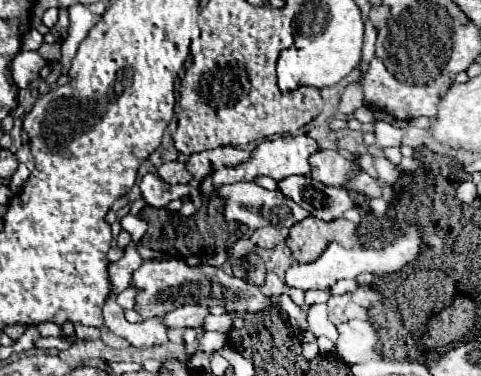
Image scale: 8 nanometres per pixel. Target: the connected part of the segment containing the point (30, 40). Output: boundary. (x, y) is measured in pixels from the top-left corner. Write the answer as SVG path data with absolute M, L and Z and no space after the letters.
M29 28L22 37L21 49L27 51L36 51L44 42L41 35L35 28Z

